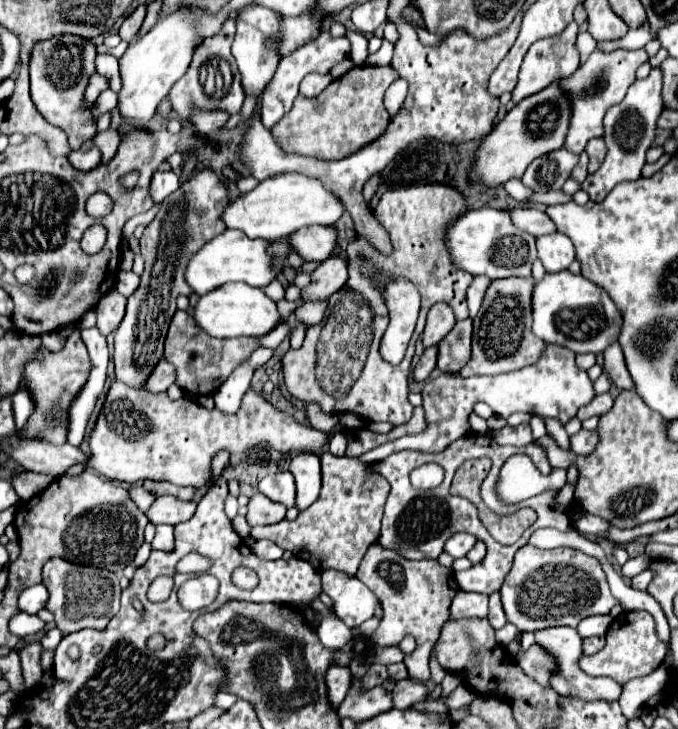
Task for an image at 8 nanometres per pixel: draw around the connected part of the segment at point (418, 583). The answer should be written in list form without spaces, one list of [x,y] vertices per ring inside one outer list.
[[[376,541],[366,551],[358,567],[356,579],[360,579],[378,597],[384,609],[378,629],[372,633],[372,641],[380,647],[386,647],[386,645],[398,645],[406,635],[412,635],[416,639],[416,651],[404,657],[404,663],[412,679],[426,683],[430,679],[428,657],[432,653],[434,643],[438,641],[444,621],[450,617],[450,601],[458,591],[452,573],[440,567],[440,563],[432,559],[424,559],[424,561],[404,559],[396,551],[384,549]]]

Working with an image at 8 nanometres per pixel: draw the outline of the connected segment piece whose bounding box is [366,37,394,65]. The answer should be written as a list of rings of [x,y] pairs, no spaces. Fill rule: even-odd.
[[[382,37],[382,47],[374,53],[374,55],[368,55],[366,59],[366,65],[390,65],[390,59],[392,59],[392,43],[388,39]]]

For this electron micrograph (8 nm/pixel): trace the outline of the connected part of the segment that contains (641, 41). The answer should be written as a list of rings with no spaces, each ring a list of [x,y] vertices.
[[[647,20],[646,23],[638,29],[629,29],[627,35],[622,39],[598,43],[598,48],[605,52],[614,51],[616,49],[635,50],[643,48],[652,39],[650,22]]]

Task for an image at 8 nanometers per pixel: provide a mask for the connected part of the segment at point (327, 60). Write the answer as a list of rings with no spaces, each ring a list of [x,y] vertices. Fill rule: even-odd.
[[[322,31],[314,41],[302,45],[300,49],[296,49],[290,55],[282,57],[268,89],[262,95],[262,123],[266,125],[266,129],[272,129],[274,123],[278,123],[292,109],[294,99],[298,97],[298,85],[308,73],[314,73],[314,71],[330,73],[330,69],[334,65],[338,65],[338,61],[344,61],[350,55],[350,47],[352,45],[346,37],[332,37],[328,31]]]

